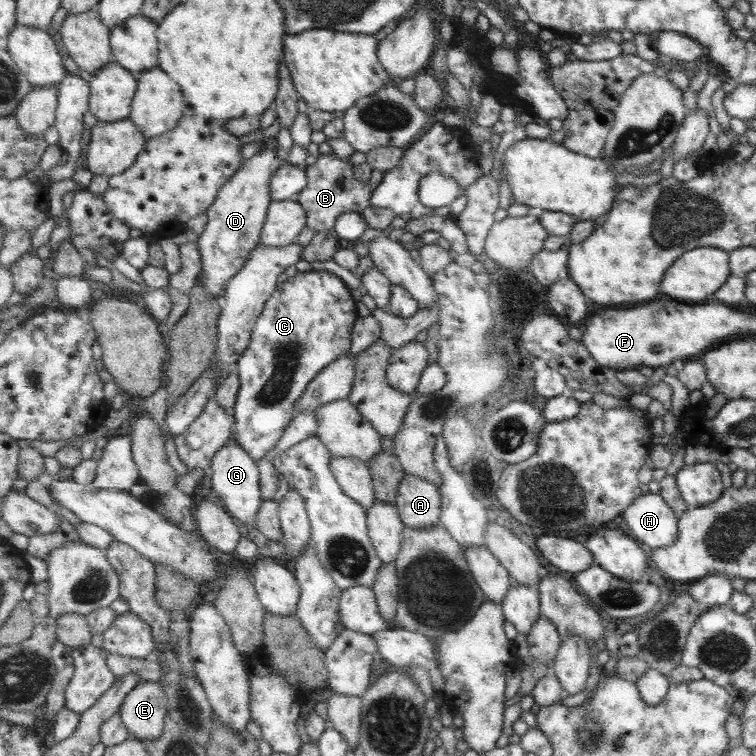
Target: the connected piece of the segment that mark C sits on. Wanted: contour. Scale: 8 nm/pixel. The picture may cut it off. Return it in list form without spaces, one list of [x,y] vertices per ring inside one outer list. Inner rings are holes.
[[[297,272],[278,285],[256,322],[248,350],[238,362],[240,392],[235,406],[235,438],[255,460],[265,458],[276,448],[295,417],[296,403],[315,376],[351,351],[353,328],[358,317],[357,301],[351,290],[333,272]]]

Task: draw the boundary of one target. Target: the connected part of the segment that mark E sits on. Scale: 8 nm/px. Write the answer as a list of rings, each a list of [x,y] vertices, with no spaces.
[[[141,681],[126,697],[120,715],[132,737],[156,740],[165,730],[168,702],[158,682]]]

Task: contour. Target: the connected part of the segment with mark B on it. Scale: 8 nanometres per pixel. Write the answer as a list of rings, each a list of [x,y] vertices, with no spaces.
[[[320,155],[316,163],[306,168],[308,185],[301,191],[297,202],[305,207],[308,214],[308,228],[313,229],[315,234],[335,228],[337,219],[344,212],[362,213],[365,208],[372,205],[371,197],[374,191],[368,181],[361,182],[355,178],[353,164],[343,162],[337,155]]]

